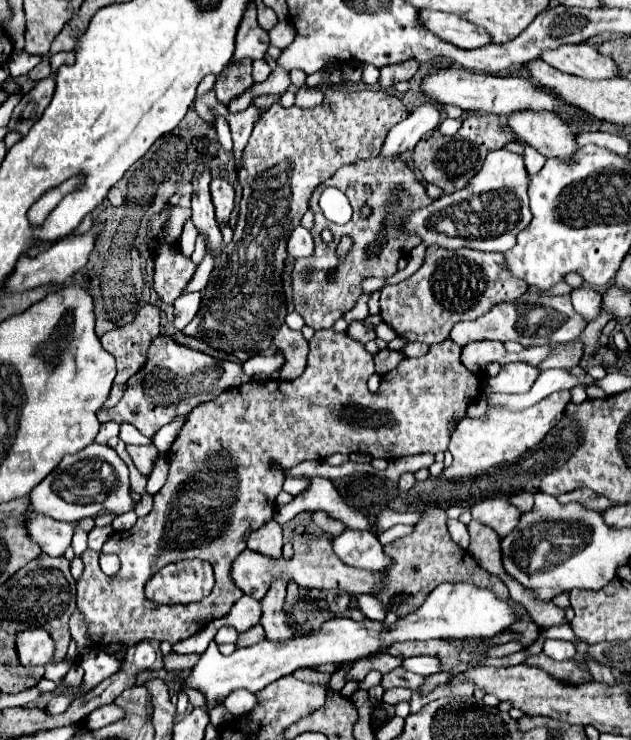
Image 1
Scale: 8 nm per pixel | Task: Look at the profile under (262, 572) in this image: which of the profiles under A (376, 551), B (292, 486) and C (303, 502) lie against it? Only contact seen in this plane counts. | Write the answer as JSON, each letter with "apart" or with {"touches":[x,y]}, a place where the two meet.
{"A":{"touches":[350,565]},"B":"apart","C":"apart"}

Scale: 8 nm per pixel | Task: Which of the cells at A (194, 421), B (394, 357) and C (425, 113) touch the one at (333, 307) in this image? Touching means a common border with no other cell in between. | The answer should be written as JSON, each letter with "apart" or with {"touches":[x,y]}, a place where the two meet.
{"A":{"touches":[324,328]},"B":"apart","C":{"touches":[389,156]}}

